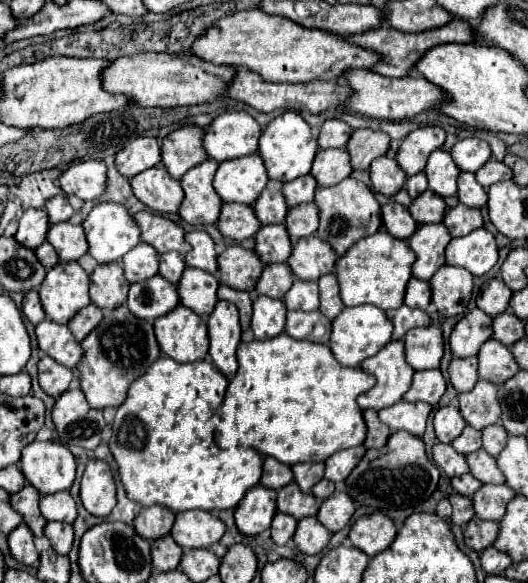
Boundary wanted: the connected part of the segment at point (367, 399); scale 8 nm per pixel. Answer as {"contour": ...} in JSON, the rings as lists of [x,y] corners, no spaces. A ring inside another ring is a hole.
{"contour":[[[389,341],[377,355],[365,359],[361,369],[377,379],[375,387],[357,397],[361,409],[383,409],[403,399],[403,393],[411,387],[413,369],[405,363],[403,341]]]}

